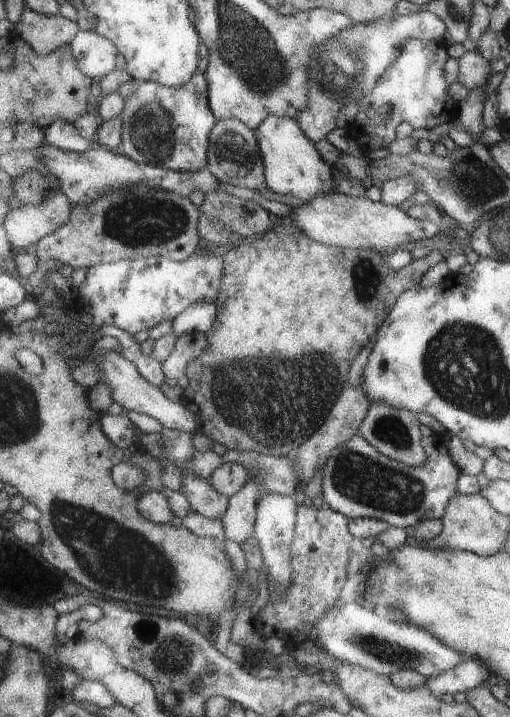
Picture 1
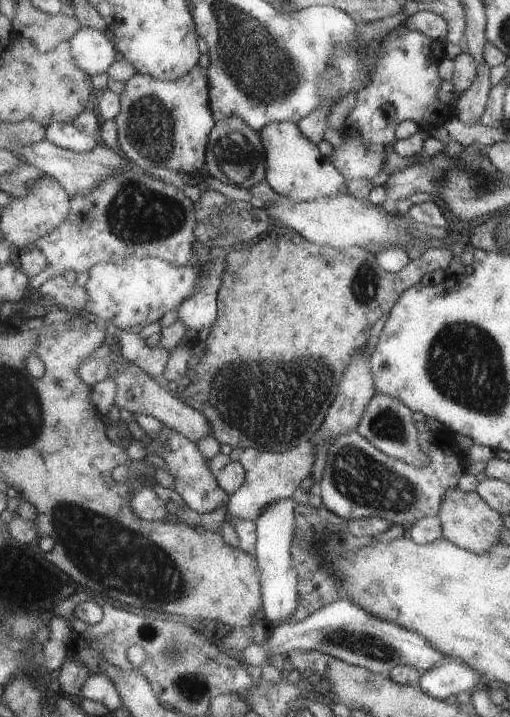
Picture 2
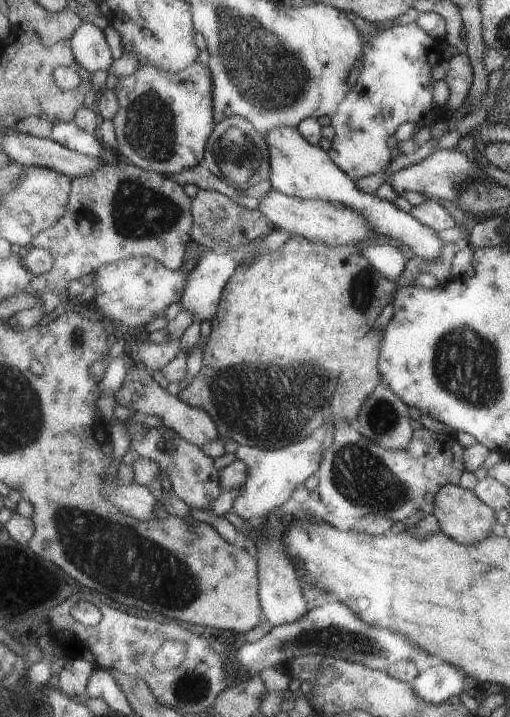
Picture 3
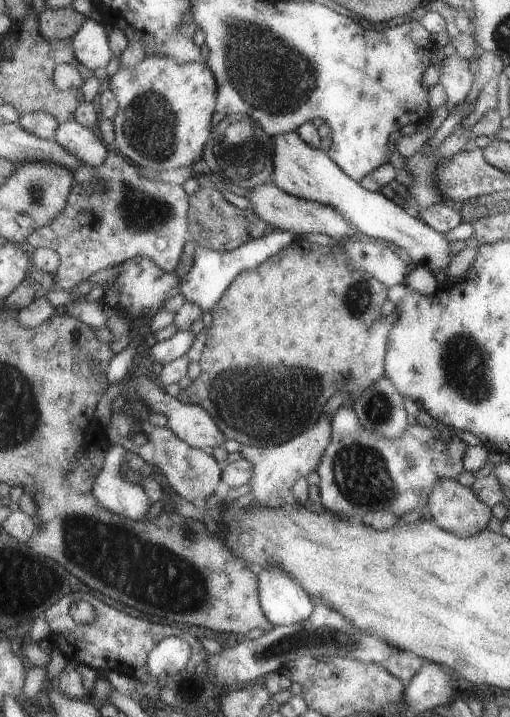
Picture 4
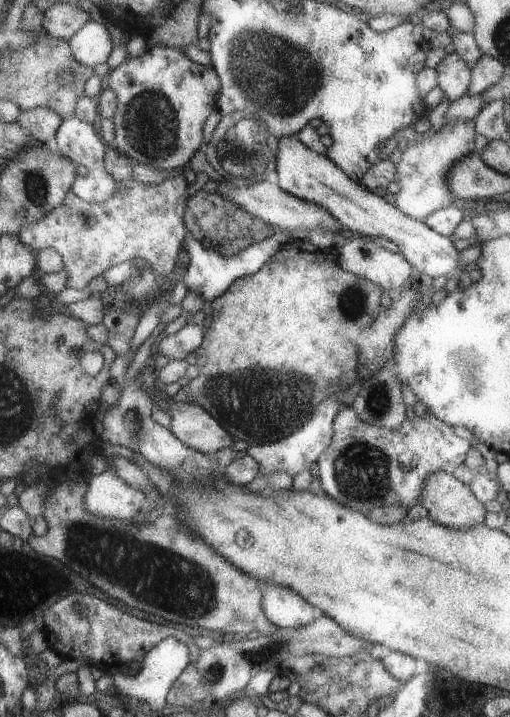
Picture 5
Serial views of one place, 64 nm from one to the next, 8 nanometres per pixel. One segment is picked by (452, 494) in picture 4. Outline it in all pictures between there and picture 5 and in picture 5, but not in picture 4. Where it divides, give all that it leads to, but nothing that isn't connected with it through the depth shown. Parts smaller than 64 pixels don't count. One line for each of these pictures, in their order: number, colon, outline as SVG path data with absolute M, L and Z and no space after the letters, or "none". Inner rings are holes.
5: M433 472L433 476L429 476L429 482L425 484L425 488L421 490L419 504L429 512L429 518L445 524L445 526L453 526L453 528L477 528L479 524L485 524L485 518L489 516L487 508L473 496L473 490L469 484L461 482L455 478L455 474L447 474L447 472Z

